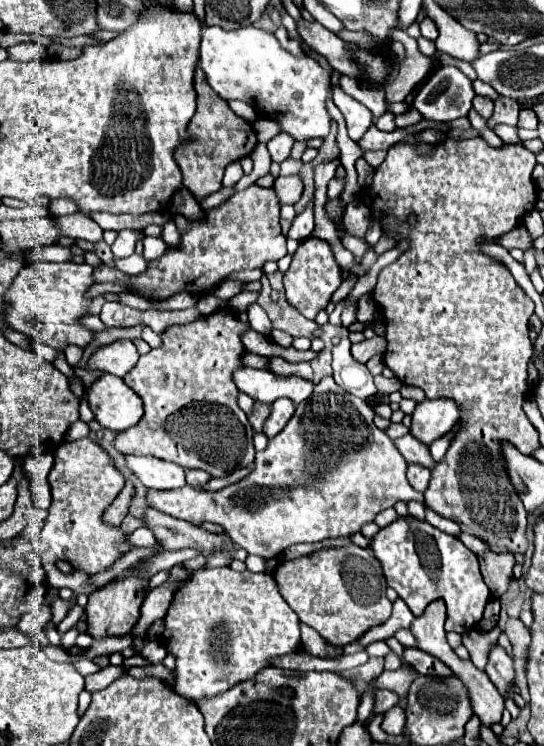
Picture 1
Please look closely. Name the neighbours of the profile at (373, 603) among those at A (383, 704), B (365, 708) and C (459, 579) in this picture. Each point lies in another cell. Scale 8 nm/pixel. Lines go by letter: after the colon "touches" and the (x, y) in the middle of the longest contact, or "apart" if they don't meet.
A: apart
B: apart
C: touches (380, 565)

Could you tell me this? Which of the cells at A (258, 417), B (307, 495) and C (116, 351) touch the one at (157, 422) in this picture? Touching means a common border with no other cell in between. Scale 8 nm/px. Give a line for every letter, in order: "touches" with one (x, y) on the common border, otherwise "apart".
A: touches (249, 423)
B: touches (254, 459)
C: touches (133, 367)

